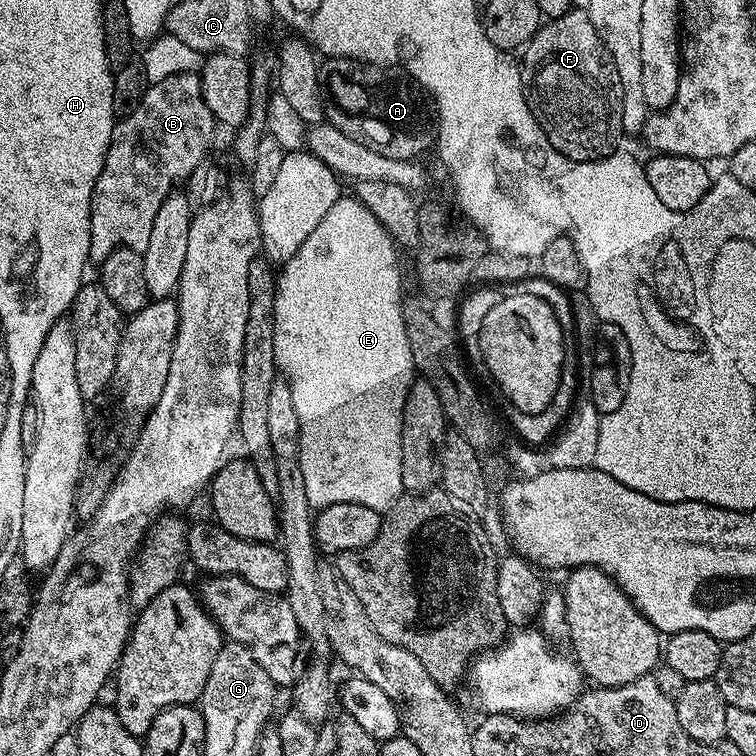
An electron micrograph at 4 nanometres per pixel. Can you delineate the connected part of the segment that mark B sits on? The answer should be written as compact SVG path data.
M195 72L170 74L156 84L149 84L138 110L134 114L117 119L116 129L112 132L106 162L98 182L94 182L90 202L90 226L88 227L88 259L99 266L116 248L126 248L129 253L142 254L150 246L150 230L158 214L158 206L171 196L176 184L187 181L191 172L208 156L212 144L214 121L210 106L202 98L200 77Z

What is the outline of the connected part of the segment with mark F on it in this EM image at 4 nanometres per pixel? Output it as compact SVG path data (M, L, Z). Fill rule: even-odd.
M573 6L557 20L541 23L532 35L523 53L522 76L526 81L526 99L540 129L552 144L552 149L571 160L603 160L621 147L620 136L625 135L622 126L622 82L610 50L598 38L594 22L590 22L583 7Z

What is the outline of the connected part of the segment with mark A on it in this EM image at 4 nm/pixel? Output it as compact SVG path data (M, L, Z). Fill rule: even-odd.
M332 58L327 61L328 69L322 72L324 89L324 110L327 123L342 130L350 138L370 146L378 154L395 160L415 161L428 147L433 147L438 136L438 117L434 105L427 95L418 87L415 80L407 74L400 74L395 80L389 69L372 62Z

